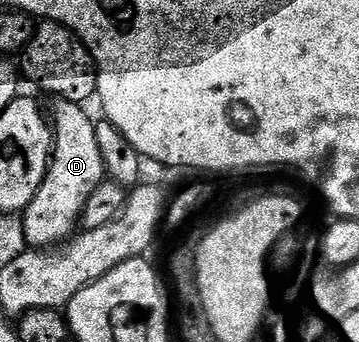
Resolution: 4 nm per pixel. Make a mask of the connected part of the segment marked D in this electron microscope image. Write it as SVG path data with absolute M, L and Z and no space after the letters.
M57 100L55 104L56 110L50 113L54 122L50 164L38 195L34 195L22 214L27 244L38 249L59 246L77 232L86 199L106 177L102 151L98 151L96 121L88 118L84 110L87 108L74 101Z

